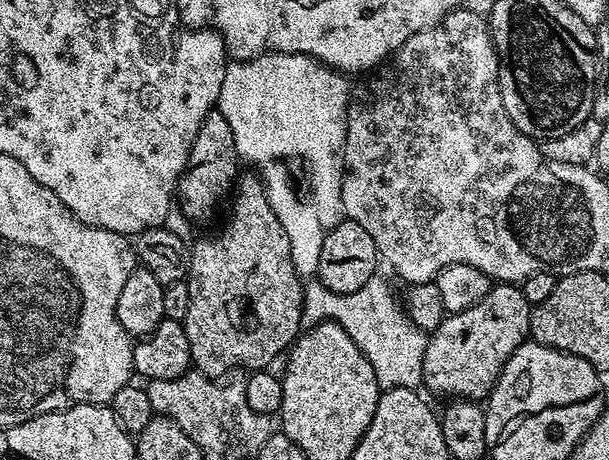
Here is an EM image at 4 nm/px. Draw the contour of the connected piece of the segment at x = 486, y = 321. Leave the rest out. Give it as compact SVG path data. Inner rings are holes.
M500 287L489 292L488 296L476 305L461 313L445 316L437 329L431 330L424 356L423 388L432 393L441 393L448 399L484 399L491 393L500 372L506 367L510 355L519 345L525 344L528 332L530 306L523 292L516 287Z

